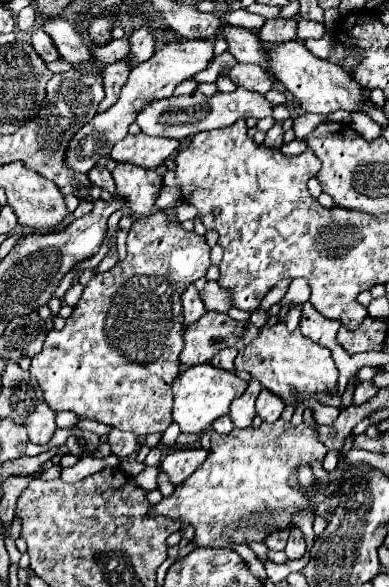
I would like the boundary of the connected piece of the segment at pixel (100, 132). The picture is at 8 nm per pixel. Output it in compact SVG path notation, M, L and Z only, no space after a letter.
M180 40L176 44L166 44L162 50L156 50L154 56L136 68L132 68L126 84L122 86L122 94L116 104L112 104L106 112L96 114L76 136L72 136L68 144L68 152L64 154L64 164L76 172L88 172L96 166L96 162L104 156L110 156L116 142L120 142L128 134L128 126L136 120L136 114L142 110L144 104L172 96L176 84L182 80L190 80L196 72L204 70L208 60L214 56L214 42L212 40Z

